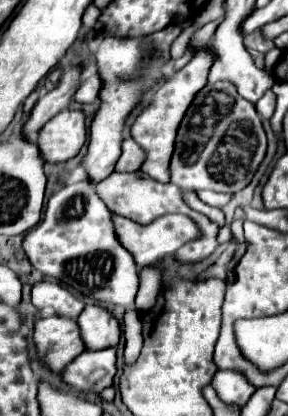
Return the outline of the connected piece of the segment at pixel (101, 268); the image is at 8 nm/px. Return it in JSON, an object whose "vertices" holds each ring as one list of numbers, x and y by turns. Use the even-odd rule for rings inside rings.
{"vertices":[[89,178,61,188,49,198,43,220,25,236,23,248,39,272,57,278,85,298,133,308,139,288,137,264,117,240,113,212,99,198]]}

